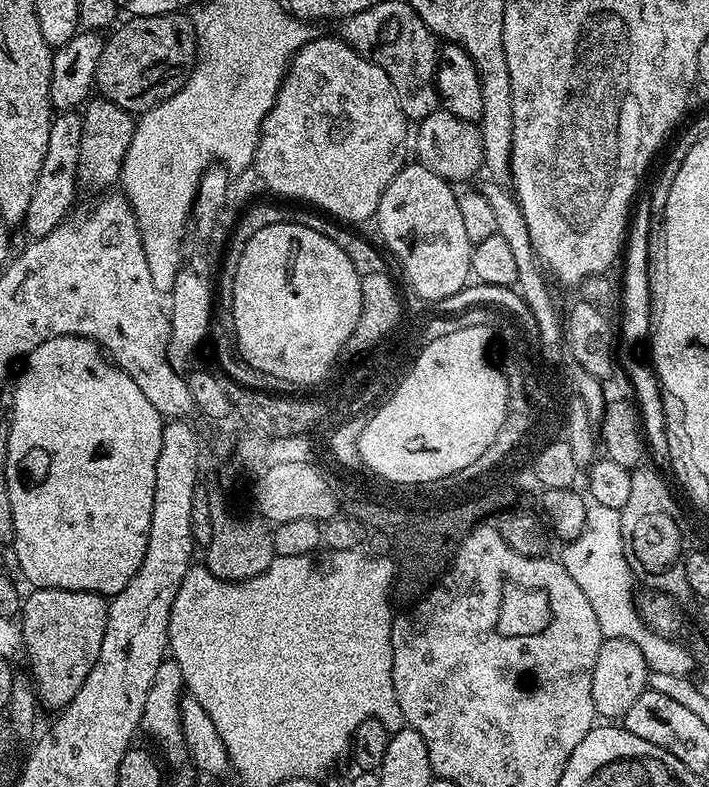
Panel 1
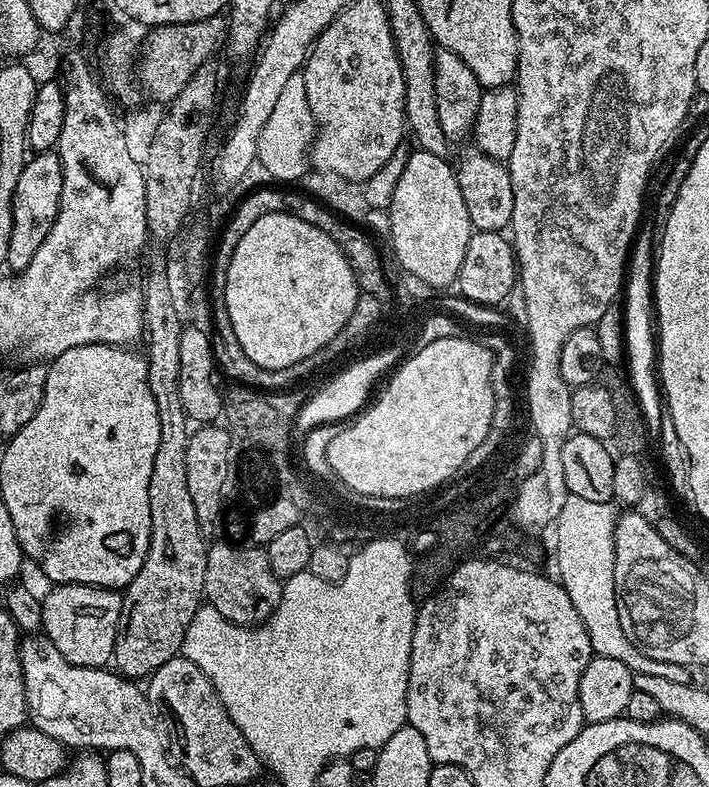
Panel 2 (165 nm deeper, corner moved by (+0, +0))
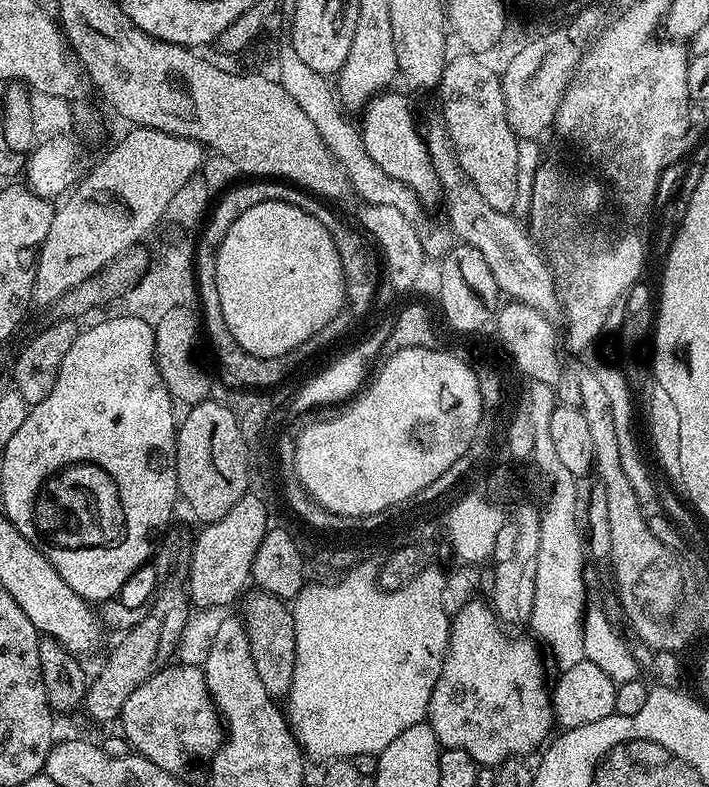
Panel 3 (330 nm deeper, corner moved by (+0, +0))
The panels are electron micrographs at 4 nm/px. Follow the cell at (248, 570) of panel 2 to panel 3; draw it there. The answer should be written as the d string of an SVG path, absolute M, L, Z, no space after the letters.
M253 591L253 596L245 595L242 619L250 638L250 654L254 658L254 670L262 678L262 686L273 698L287 697L294 678L294 658L296 657L296 635L292 609L285 601L265 592Z

